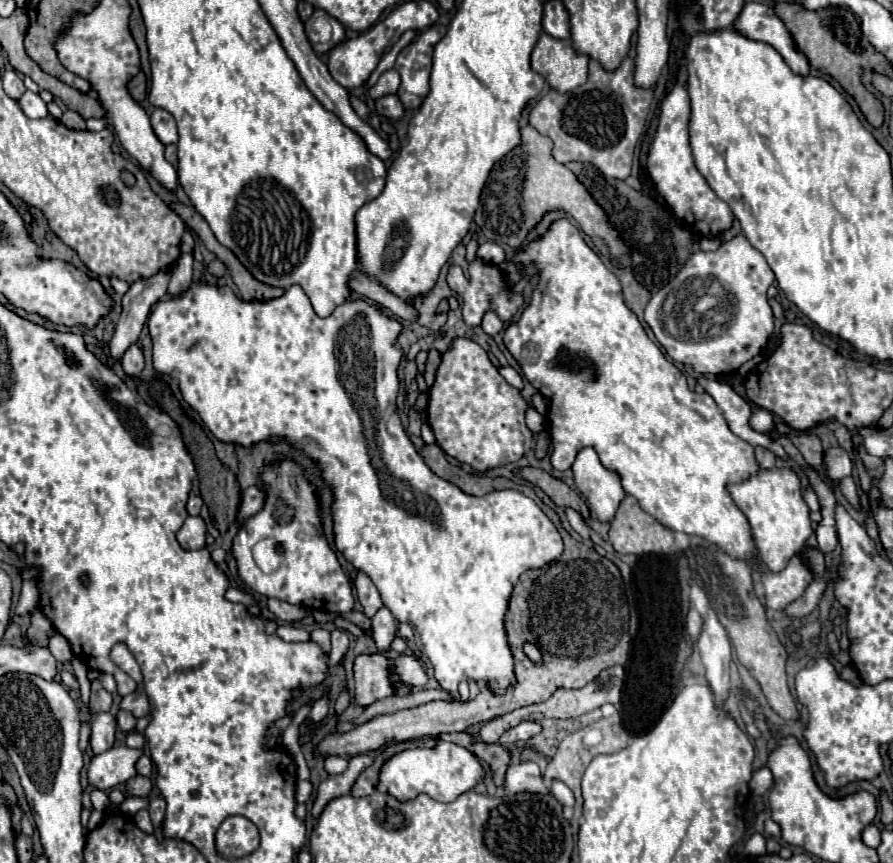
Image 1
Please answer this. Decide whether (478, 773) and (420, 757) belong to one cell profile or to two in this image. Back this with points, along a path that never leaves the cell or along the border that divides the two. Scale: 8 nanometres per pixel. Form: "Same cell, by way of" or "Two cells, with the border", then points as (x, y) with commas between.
Same cell, by way of (467, 778), (451, 782)

